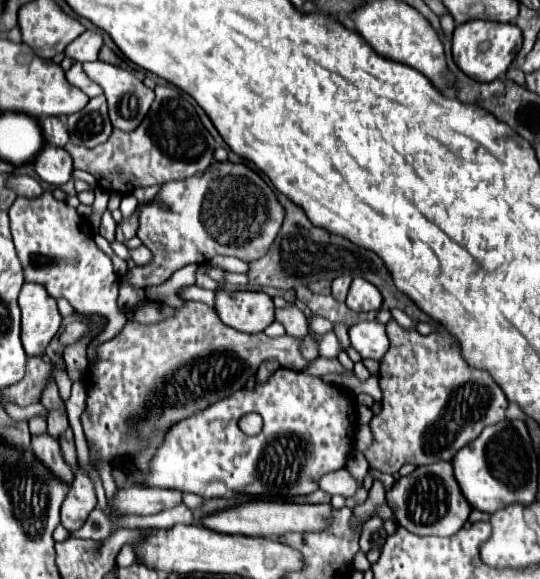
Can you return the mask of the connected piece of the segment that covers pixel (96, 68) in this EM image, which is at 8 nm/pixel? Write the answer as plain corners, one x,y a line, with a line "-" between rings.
101,60
85,62
83,70
93,82
97,82
103,88
103,94
107,96
107,102
109,102
109,118
111,118
113,128
119,128
119,130
125,130
125,132
135,130
141,124
141,120
145,118
145,114
149,112
149,108
153,104
153,98
155,98
155,92
149,90
131,72
127,72
123,68
117,68
113,64
101,62

